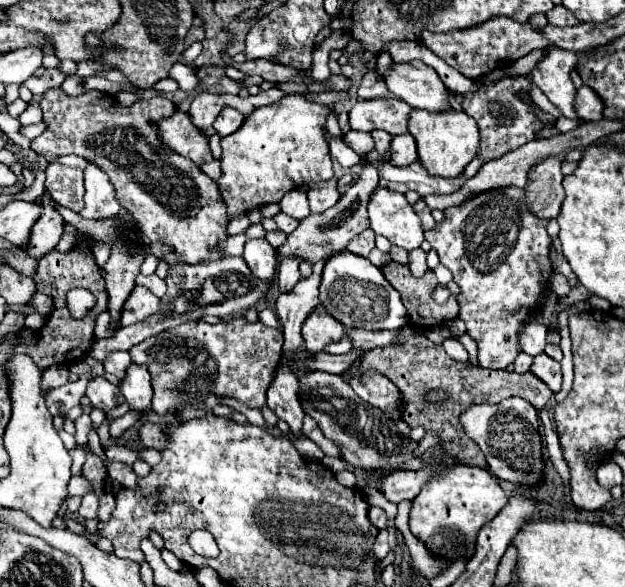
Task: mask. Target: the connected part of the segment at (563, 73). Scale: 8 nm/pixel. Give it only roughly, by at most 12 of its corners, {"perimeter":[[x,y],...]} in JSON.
{"perimeter":[[545,48],[531,70],[533,84],[563,112],[573,114],[577,88],[569,76],[577,54]]}

